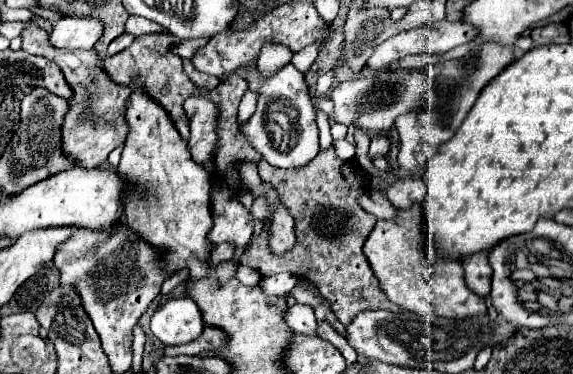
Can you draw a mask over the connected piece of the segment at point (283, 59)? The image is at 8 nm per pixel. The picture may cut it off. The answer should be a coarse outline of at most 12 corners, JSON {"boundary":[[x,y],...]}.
{"boundary":[[277,42],[263,44],[257,68],[275,74],[293,58],[291,48]]}

